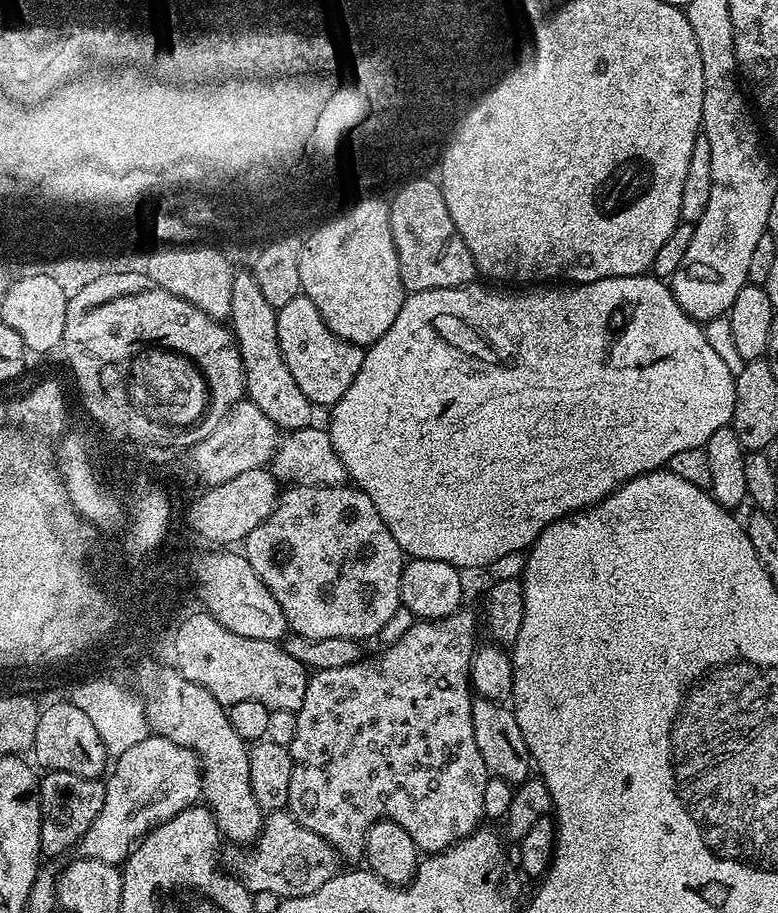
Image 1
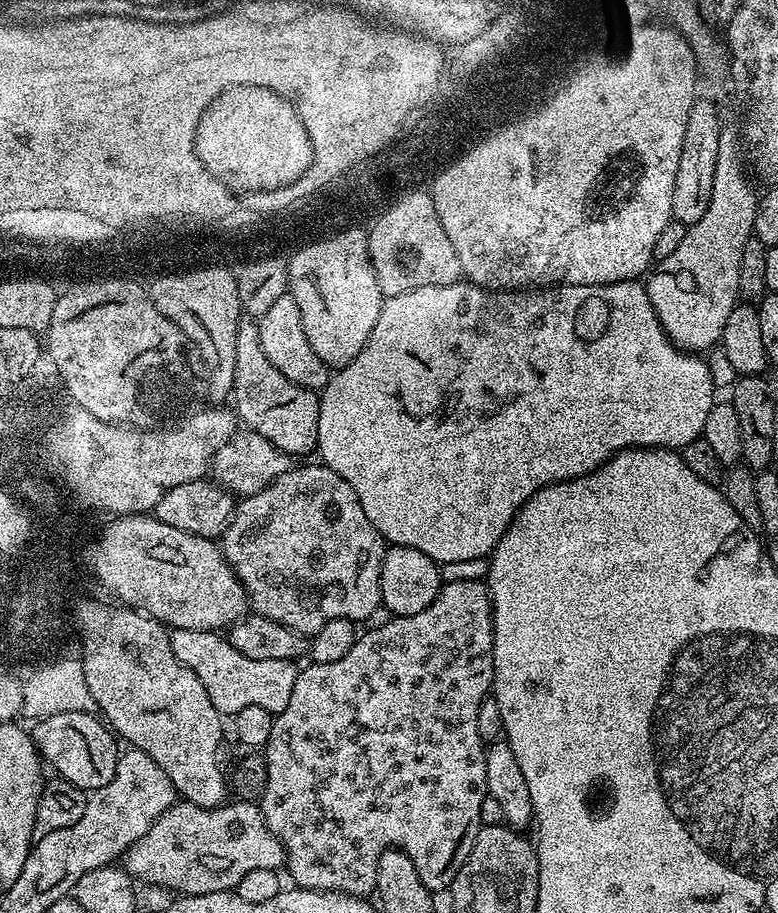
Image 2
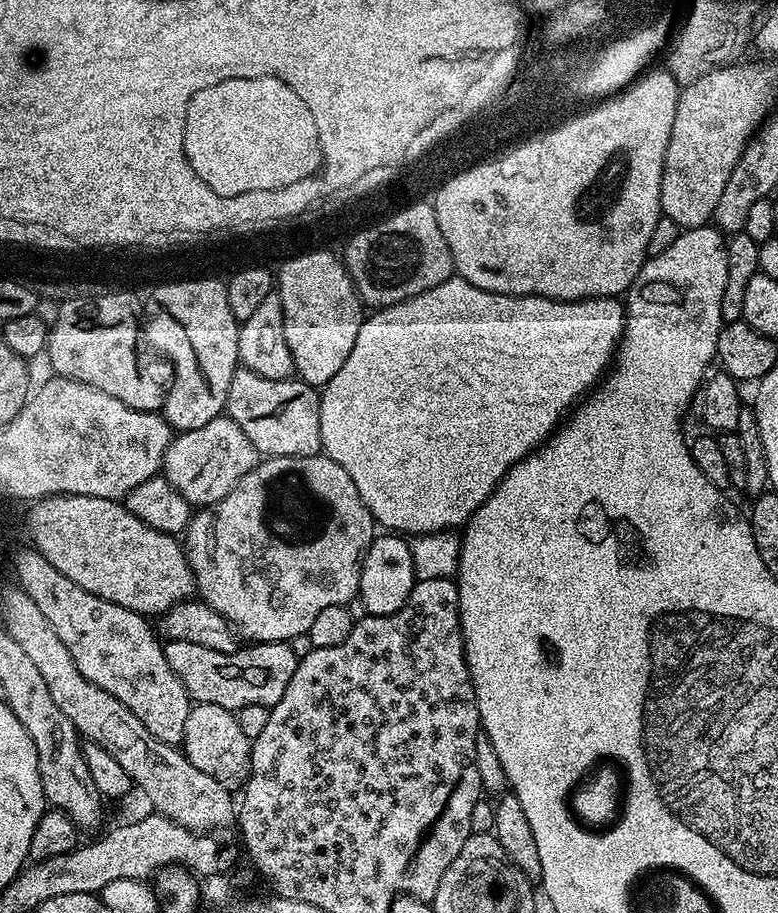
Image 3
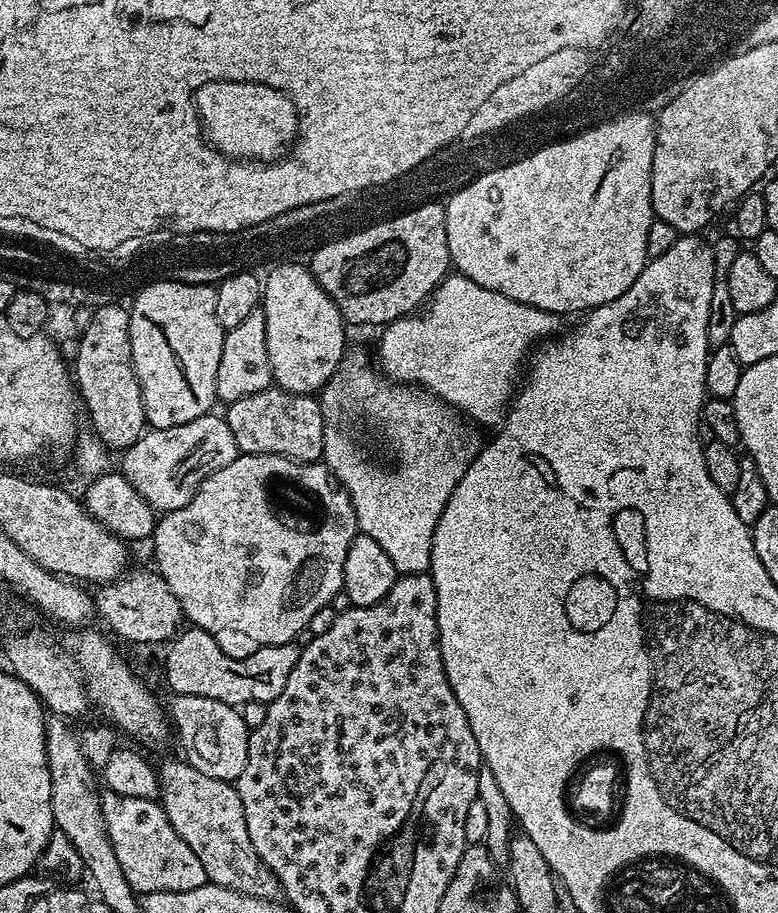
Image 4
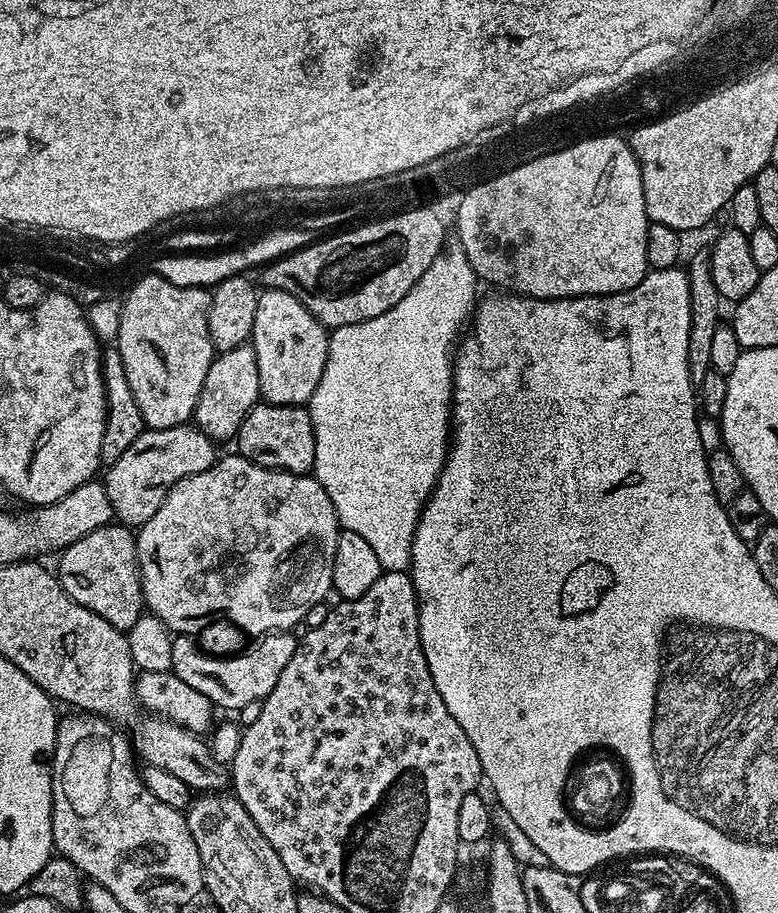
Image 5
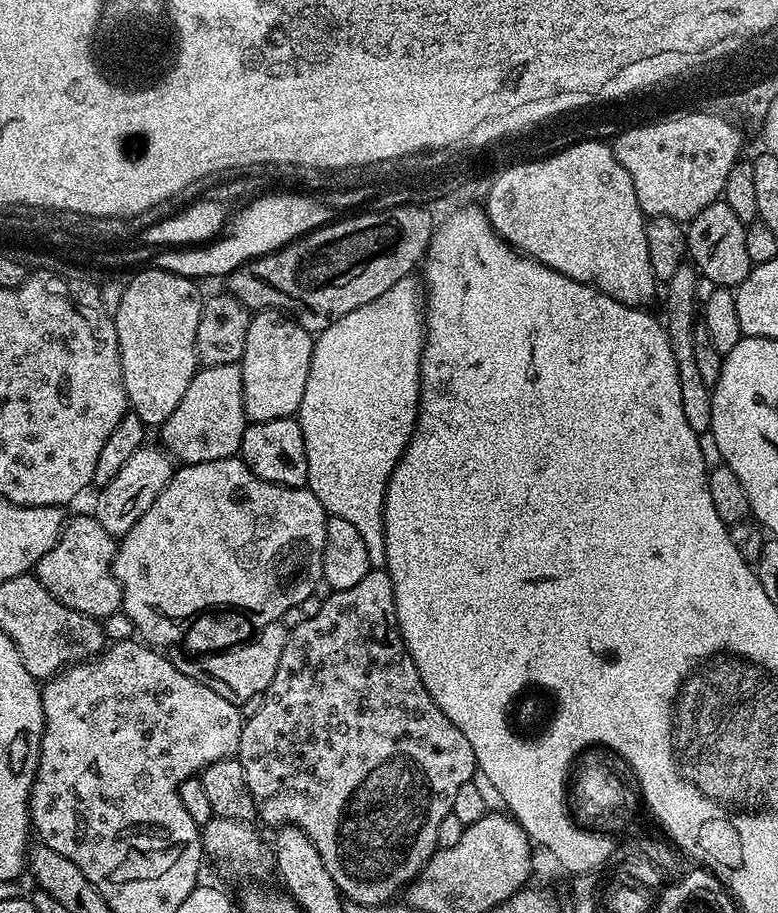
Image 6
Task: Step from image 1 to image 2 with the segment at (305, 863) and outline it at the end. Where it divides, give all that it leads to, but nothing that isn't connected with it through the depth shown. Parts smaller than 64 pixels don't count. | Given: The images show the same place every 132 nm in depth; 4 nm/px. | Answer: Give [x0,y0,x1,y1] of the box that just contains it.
[122,799,286,896]

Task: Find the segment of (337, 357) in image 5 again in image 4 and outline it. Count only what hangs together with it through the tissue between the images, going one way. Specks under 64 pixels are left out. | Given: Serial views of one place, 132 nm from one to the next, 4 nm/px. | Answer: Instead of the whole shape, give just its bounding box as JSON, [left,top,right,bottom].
[319,351,478,576]

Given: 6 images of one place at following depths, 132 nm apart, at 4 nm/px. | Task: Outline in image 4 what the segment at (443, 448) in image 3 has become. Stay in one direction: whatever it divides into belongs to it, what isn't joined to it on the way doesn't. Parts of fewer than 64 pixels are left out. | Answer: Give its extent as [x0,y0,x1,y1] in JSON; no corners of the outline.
[378,274,561,426]

